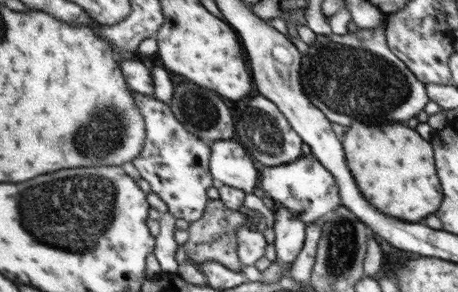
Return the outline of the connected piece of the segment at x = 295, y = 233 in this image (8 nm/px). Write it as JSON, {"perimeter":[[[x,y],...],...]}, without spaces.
{"perimeter":[[[281,205],[274,208],[276,262],[279,265],[292,265],[299,256],[305,242],[306,222],[294,217],[289,209]]]}

